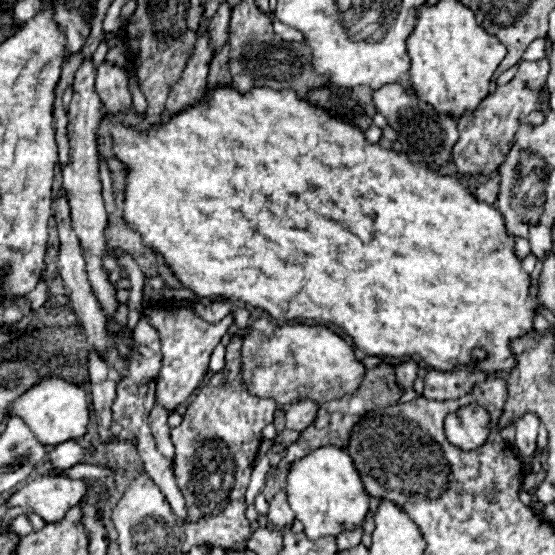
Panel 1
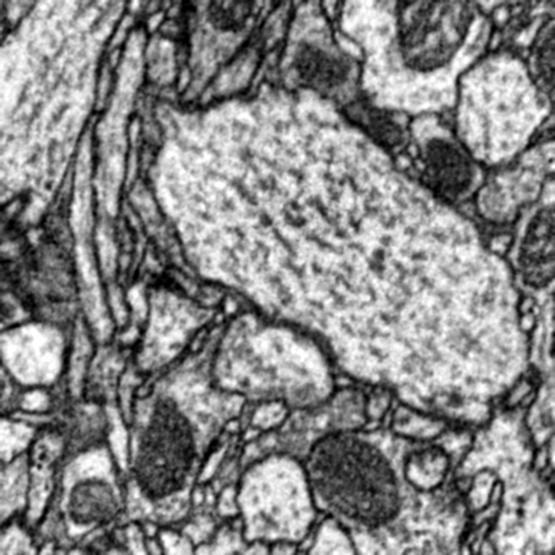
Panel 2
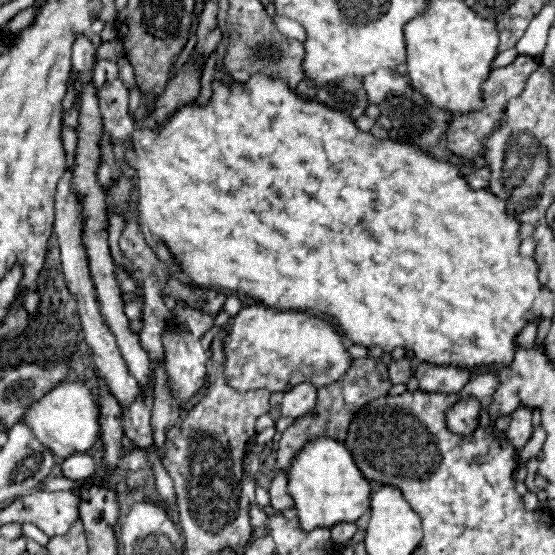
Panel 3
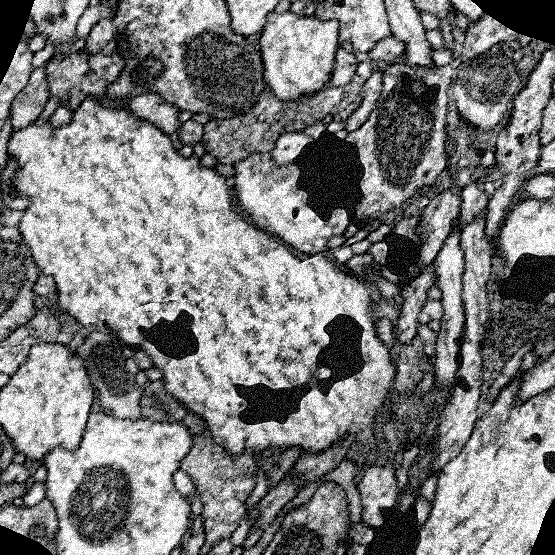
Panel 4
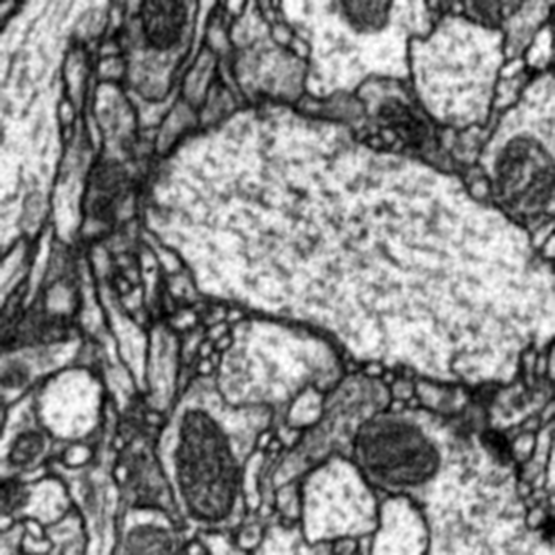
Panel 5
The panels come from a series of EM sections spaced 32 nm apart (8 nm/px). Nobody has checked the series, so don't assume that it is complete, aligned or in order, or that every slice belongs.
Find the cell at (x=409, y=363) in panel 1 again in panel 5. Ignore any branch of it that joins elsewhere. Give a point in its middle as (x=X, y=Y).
(x=403, y=389)

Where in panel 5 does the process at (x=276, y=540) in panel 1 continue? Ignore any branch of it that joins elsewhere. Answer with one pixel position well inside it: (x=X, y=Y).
(x=251, y=537)

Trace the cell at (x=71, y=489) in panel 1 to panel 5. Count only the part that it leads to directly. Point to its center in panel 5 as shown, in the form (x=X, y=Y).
(x=48, y=500)

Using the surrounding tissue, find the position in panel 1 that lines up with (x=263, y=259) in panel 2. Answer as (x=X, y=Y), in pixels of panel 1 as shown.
(x=259, y=263)

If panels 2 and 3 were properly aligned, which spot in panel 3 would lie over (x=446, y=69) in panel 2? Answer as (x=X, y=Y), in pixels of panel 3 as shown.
(x=388, y=23)

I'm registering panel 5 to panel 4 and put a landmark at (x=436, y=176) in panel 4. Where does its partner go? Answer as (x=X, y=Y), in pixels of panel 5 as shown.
(x=159, y=438)

